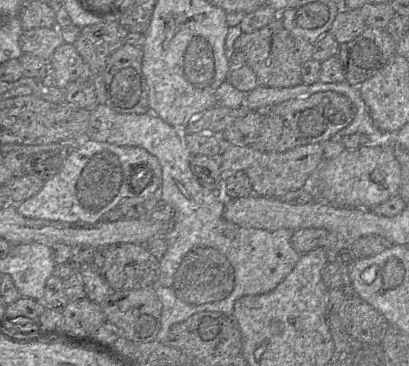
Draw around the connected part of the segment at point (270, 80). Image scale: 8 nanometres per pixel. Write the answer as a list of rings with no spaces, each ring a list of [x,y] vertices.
[[[279,18],[252,33],[242,33],[235,41],[234,49],[245,54],[246,64],[256,74],[259,86],[288,88],[302,84],[302,64],[295,59],[294,38]]]

